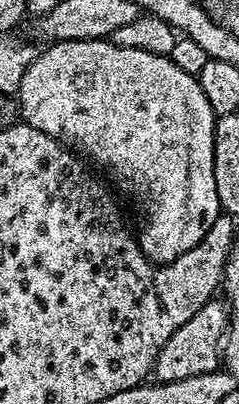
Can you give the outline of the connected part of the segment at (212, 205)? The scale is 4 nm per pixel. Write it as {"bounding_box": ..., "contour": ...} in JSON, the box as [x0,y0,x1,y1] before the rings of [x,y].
{"bounding_box":[16,39,220,265],"contour":[[[110,39],[51,42],[47,47],[50,48],[43,55],[42,52],[35,54],[32,65],[28,65],[28,69],[18,86],[16,102],[21,118],[30,127],[40,129],[48,137],[61,143],[63,147],[85,157],[91,164],[94,162],[95,168],[103,167],[107,175],[105,178],[115,188],[118,186],[120,190],[127,191],[138,202],[139,209],[146,214],[146,231],[137,232],[136,238],[138,246],[150,258],[151,263],[155,265],[171,263],[184,257],[184,253],[196,249],[196,245],[200,245],[200,241],[212,229],[212,225],[218,220],[220,214],[218,194],[216,193],[216,177],[214,176],[214,121],[216,116],[212,105],[208,105],[208,97],[204,97],[204,89],[200,89],[197,78],[184,73],[184,69],[176,69],[174,62],[165,55],[142,51],[140,48],[121,47],[111,42]]]}

